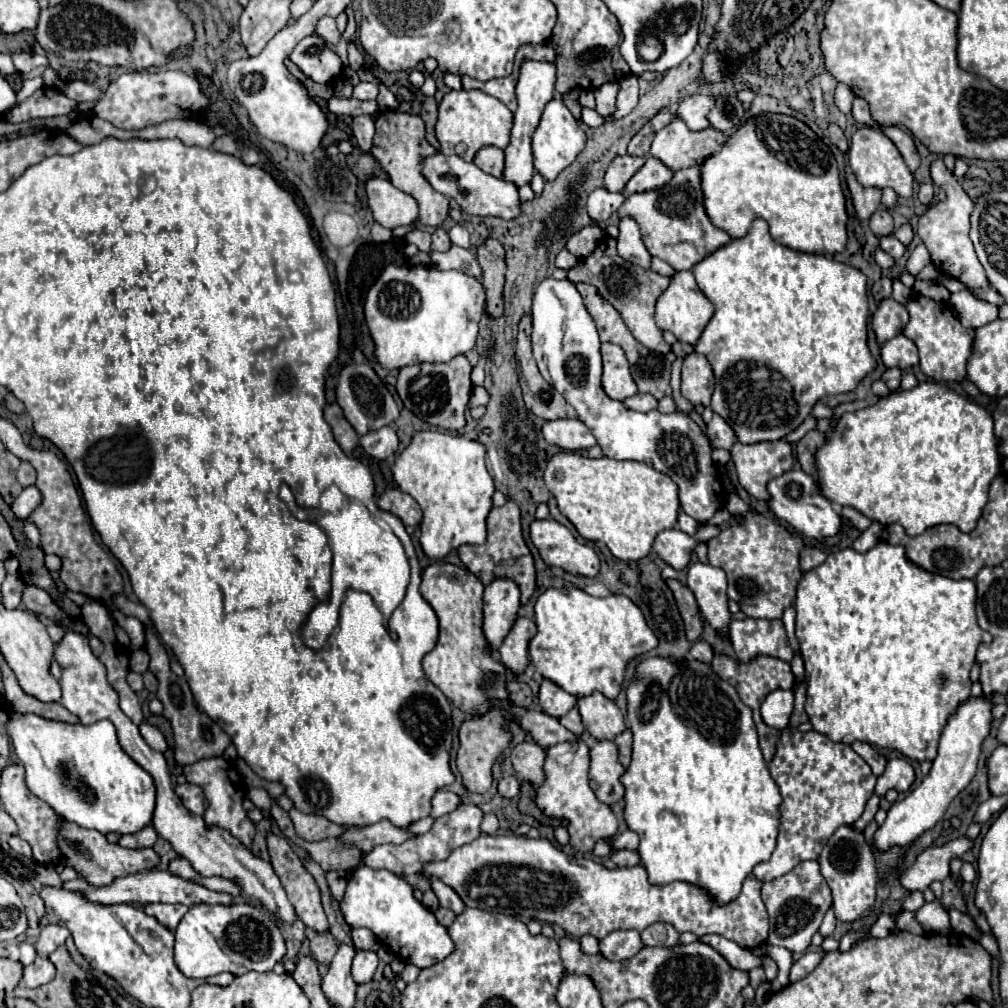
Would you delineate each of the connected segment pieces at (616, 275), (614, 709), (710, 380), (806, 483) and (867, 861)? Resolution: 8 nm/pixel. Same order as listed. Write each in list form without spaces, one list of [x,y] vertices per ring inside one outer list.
[[[612,236],[602,238],[600,244],[596,246],[596,250],[588,258],[582,258],[574,268],[570,268],[568,278],[576,280],[576,282],[588,282],[588,284],[596,286],[600,290],[600,294],[604,296],[604,300],[608,300],[620,312],[624,324],[628,326],[632,336],[642,346],[646,346],[654,352],[660,352],[660,354],[670,352],[670,344],[664,342],[662,330],[654,322],[656,298],[660,296],[660,292],[664,292],[664,288],[668,288],[670,278],[652,272],[652,268],[640,268],[636,264],[628,264],[628,260],[618,256],[616,238],[612,238]]]
[[[600,692],[580,698],[578,708],[582,714],[584,728],[596,740],[614,740],[626,730],[624,716],[618,710],[618,706],[612,700],[604,698]]]
[[[688,354],[682,364],[682,394],[692,404],[710,404],[710,396],[714,390],[714,374],[712,366],[702,354]]]
[[[788,470],[782,476],[772,478],[766,488],[768,488],[768,494],[770,494],[770,500],[766,502],[770,512],[776,518],[786,520],[798,534],[820,540],[820,538],[836,536],[840,532],[840,526],[842,526],[840,514],[832,506],[832,502],[818,492],[814,476],[810,476],[802,470]]]
[[[840,826],[824,844],[818,862],[820,862],[820,872],[832,890],[834,898],[832,906],[836,918],[844,922],[856,922],[858,918],[868,914],[876,898],[876,866],[872,850],[864,840],[864,834],[854,826]]]

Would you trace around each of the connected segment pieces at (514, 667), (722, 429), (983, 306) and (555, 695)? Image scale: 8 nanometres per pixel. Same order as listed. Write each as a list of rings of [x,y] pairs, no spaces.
[[[518,618],[516,624],[512,626],[510,634],[506,636],[504,644],[500,646],[500,658],[502,664],[512,672],[512,674],[522,674],[528,664],[528,644],[536,634],[536,624],[528,618]]]
[[[714,414],[714,418],[708,422],[708,438],[712,440],[714,448],[730,450],[736,440],[736,434],[718,414]]]
[[[967,290],[950,296],[950,308],[966,328],[980,328],[998,320],[998,306],[972,296],[972,292]]]
[[[544,680],[540,684],[540,692],[538,692],[538,702],[540,702],[540,708],[554,716],[554,718],[560,718],[564,716],[570,708],[574,708],[576,704],[576,698],[572,694],[568,694],[566,690],[562,690],[558,684],[554,684],[552,680]]]

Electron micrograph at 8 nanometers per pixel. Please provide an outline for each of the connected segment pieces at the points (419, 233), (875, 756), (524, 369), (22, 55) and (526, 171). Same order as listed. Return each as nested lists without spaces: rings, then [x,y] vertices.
[[[412,230],[410,234],[406,234],[406,242],[416,244],[420,252],[426,252],[426,254],[432,252],[432,248],[430,248],[430,236],[426,234],[426,230]]]
[[[852,742],[850,746],[852,746],[852,750],[854,750],[856,754],[860,754],[860,756],[870,764],[870,768],[872,768],[874,776],[880,776],[880,774],[884,772],[886,758],[884,758],[884,756],[880,756],[880,754],[878,754],[870,744],[866,744],[866,742]]]
[[[524,314],[520,320],[516,360],[522,376],[522,392],[524,392],[526,408],[544,420],[576,418],[576,410],[558,392],[554,392],[554,388],[542,378],[536,360],[532,356],[530,332],[532,332],[532,318]]]
[[[16,52],[16,54],[12,54],[12,60],[14,60],[14,66],[16,66],[18,72],[30,72],[30,70],[36,68],[36,66],[48,64],[46,56],[34,56],[34,54],[26,54],[26,52]]]
[[[524,60],[520,68],[520,80],[516,86],[516,96],[518,96],[518,110],[514,112],[514,126],[510,134],[510,144],[506,146],[506,168],[502,178],[506,182],[512,182],[516,188],[522,188],[524,184],[532,182],[534,176],[534,154],[532,154],[532,134],[538,128],[540,116],[544,106],[554,98],[554,84],[556,84],[556,66],[546,64],[546,62],[534,62],[534,60]]]

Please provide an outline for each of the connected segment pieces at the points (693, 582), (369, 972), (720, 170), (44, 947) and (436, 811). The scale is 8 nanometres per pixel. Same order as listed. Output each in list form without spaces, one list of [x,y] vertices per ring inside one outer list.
[[[694,562],[690,568],[690,590],[694,592],[700,612],[706,622],[722,636],[728,638],[728,624],[730,624],[730,610],[728,610],[728,596],[726,596],[726,572],[722,568]]]
[[[356,952],[354,962],[352,962],[352,976],[356,984],[366,984],[372,980],[374,972],[378,968],[378,956],[376,952]]]
[[[760,114],[740,126],[724,144],[724,148],[702,164],[704,184],[704,208],[712,224],[732,238],[744,238],[750,230],[752,220],[764,218],[770,224],[772,238],[798,252],[810,254],[838,254],[846,248],[848,214],[846,198],[838,178],[838,166],[830,148],[800,120],[782,114]]]
[[[48,924],[42,928],[38,942],[36,942],[36,950],[38,954],[52,954],[58,946],[62,946],[66,942],[66,938],[70,936],[70,930],[66,926],[58,926],[58,924]]]
[[[440,790],[434,794],[432,798],[432,812],[430,816],[432,818],[440,818],[452,810],[456,810],[460,806],[460,798],[454,794],[454,792],[448,792],[448,790]]]

